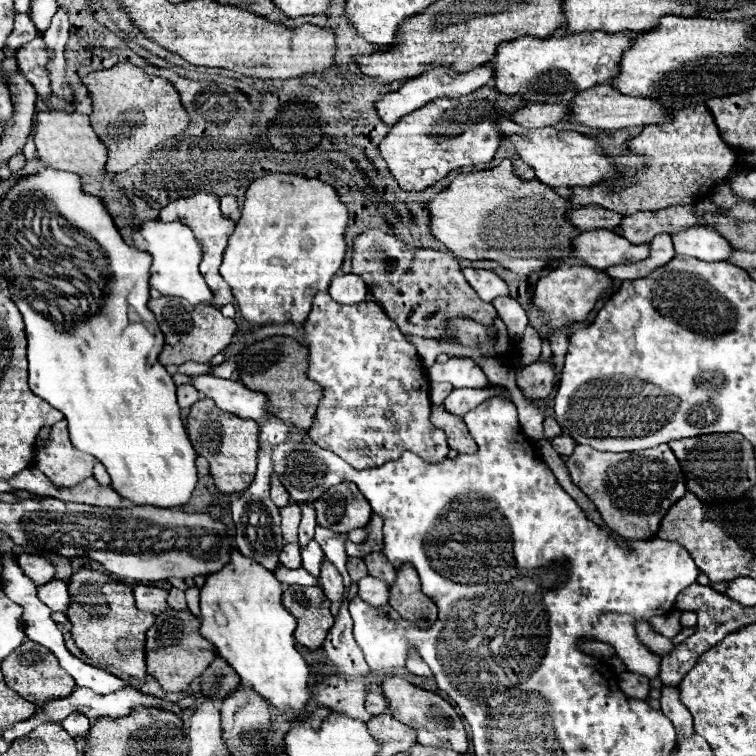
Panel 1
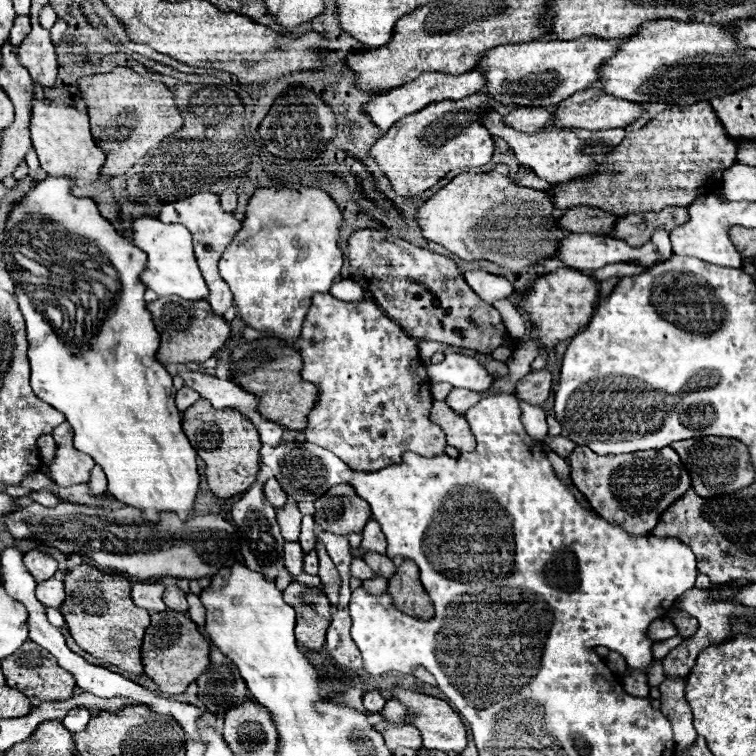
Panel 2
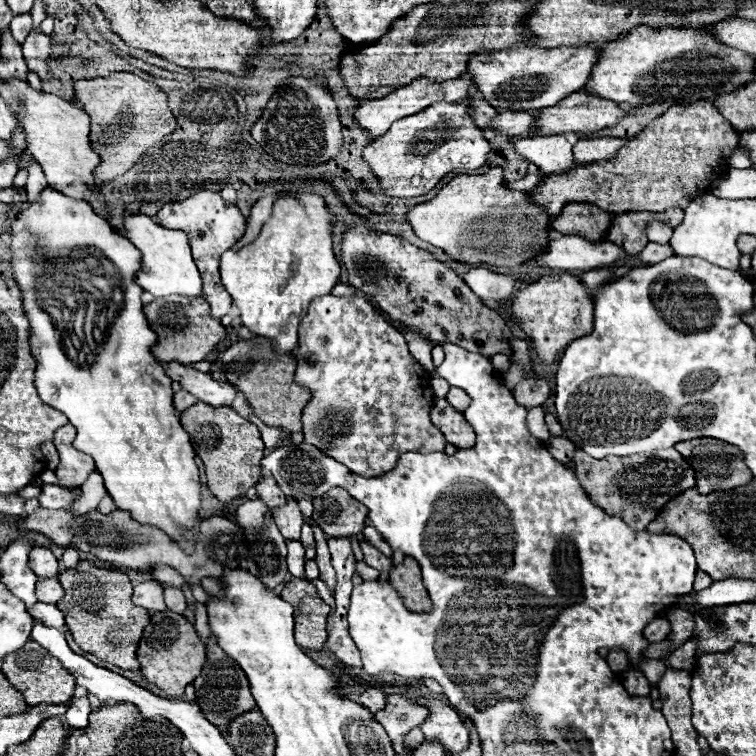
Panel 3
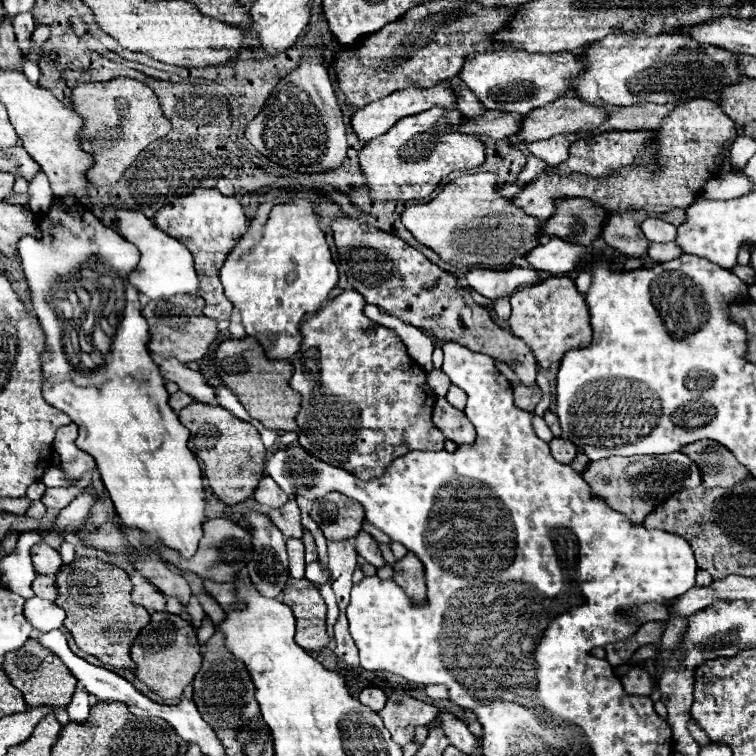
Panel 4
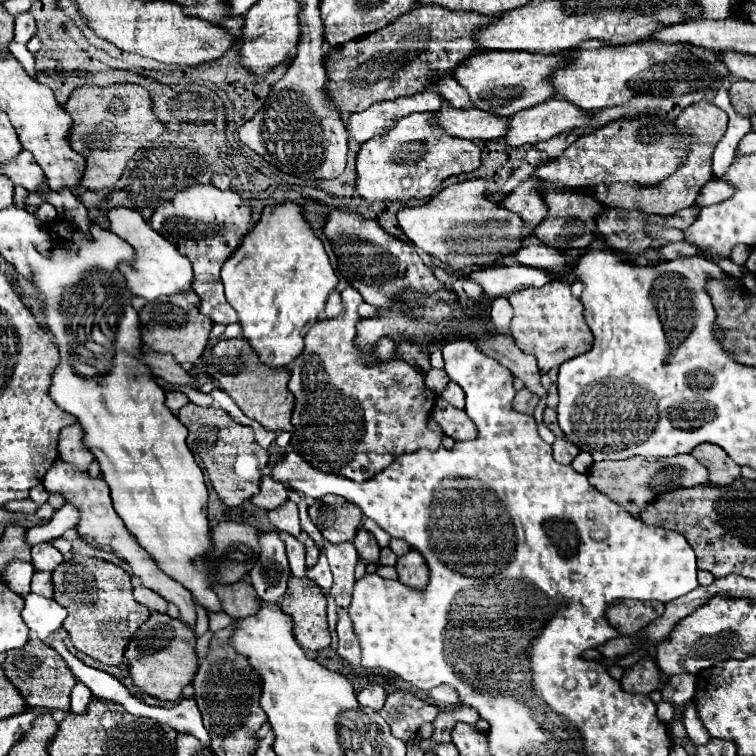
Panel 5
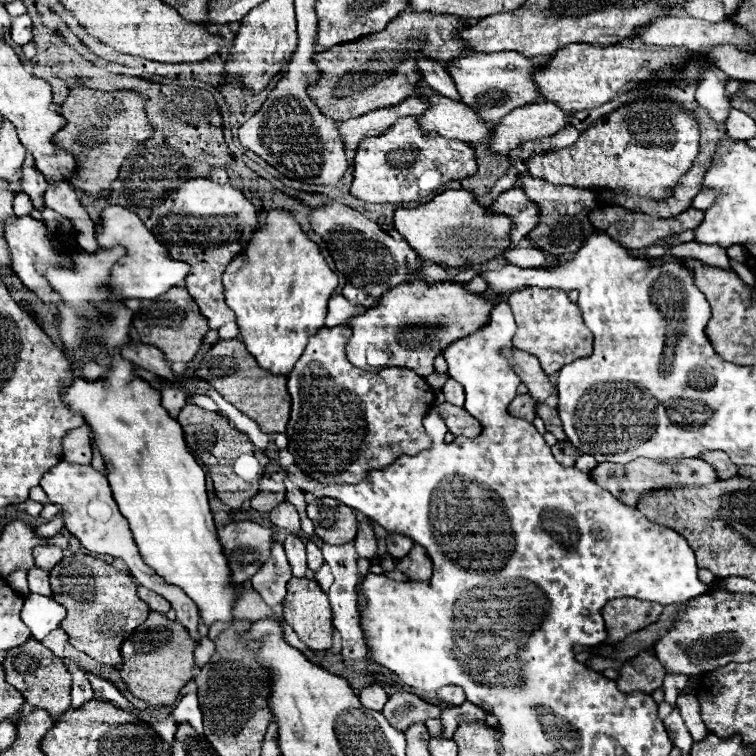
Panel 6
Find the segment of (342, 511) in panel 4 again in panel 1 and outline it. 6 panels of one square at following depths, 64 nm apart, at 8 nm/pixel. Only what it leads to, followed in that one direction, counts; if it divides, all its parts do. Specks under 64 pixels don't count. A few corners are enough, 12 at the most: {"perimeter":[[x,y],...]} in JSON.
{"perimeter":[[354,482],[314,502],[318,524],[340,534],[366,526],[368,500]]}

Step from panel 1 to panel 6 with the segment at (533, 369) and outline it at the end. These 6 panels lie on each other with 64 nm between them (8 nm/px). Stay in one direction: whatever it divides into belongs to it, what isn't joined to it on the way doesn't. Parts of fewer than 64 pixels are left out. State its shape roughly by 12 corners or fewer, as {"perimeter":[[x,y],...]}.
{"perimeter":[[530,394],[512,400],[510,412],[526,420],[536,416],[536,400]]}

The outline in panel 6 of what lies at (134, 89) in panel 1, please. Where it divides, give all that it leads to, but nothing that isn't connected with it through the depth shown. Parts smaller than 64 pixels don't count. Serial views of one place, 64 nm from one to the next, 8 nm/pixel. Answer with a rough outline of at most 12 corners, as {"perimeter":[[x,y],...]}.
{"perimeter":[[74,88],[54,144],[98,194],[154,134],[136,90]]}

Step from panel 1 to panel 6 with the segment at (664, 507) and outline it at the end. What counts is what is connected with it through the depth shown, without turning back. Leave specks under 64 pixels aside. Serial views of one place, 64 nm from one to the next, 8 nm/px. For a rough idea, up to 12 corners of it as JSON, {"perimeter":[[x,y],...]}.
{"perimeter":[[700,458],[602,462],[590,472],[626,506],[650,490],[716,480]]}

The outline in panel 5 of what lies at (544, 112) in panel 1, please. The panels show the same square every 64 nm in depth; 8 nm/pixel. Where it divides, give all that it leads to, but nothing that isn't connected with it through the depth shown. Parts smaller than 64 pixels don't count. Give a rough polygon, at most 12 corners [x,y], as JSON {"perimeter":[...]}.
{"perimeter":[[446,104],[434,118],[446,134],[500,140],[508,118]]}

